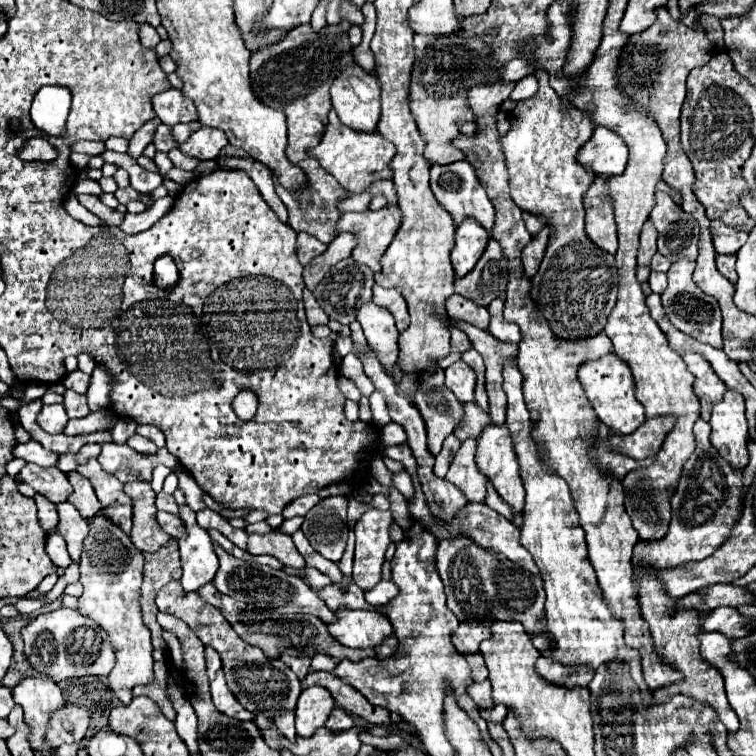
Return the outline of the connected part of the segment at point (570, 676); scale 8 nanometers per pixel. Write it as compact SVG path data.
M540 657L536 663L536 671L546 681L552 681L564 687L576 687L576 685L586 687L594 677L594 671L590 671L590 667L582 667L580 671L574 671L574 669L568 669L568 665L562 665L550 657Z

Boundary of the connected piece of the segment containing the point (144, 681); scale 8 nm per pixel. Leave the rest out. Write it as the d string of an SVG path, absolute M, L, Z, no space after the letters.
M94 519L90 523L90 533L84 541L80 561L80 583L84 585L84 593L78 599L78 611L84 617L96 621L108 633L116 655L116 665L108 675L108 683L124 705L132 701L132 685L148 685L154 681L150 631L142 623L140 613L142 565L142 553L120 527L114 527L114 523L108 519Z

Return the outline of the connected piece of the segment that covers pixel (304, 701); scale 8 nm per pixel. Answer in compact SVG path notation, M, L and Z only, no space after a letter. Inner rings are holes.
M314 685L310 689L304 689L296 705L296 731L302 737L314 735L314 731L326 723L334 707L336 703L324 687Z

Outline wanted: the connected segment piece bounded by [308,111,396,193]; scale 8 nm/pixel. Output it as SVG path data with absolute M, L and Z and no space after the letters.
M330 111L328 115L328 125L326 125L326 133L322 137L322 141L308 151L314 159L318 159L318 163L336 177L336 181L348 189L350 193L364 193L368 191L368 187L378 181L378 179L388 179L392 177L392 169L390 169L390 161L396 155L396 147L386 141L378 131L372 133L364 133L364 131L354 131L346 125L340 123L338 115L334 111Z

